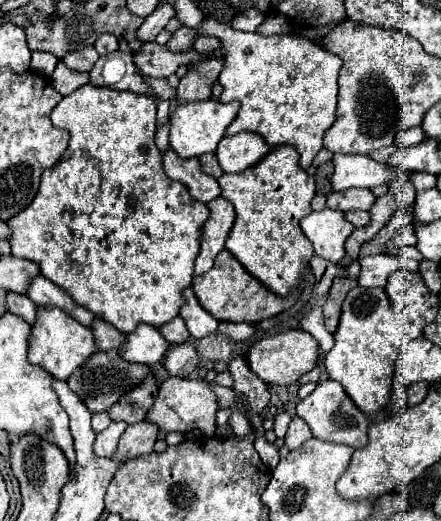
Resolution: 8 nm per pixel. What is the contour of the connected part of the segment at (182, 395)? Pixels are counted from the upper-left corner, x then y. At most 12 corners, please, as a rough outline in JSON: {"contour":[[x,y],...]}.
{"contour":[[168,377],[146,419],[164,433],[216,431],[202,379]]}

